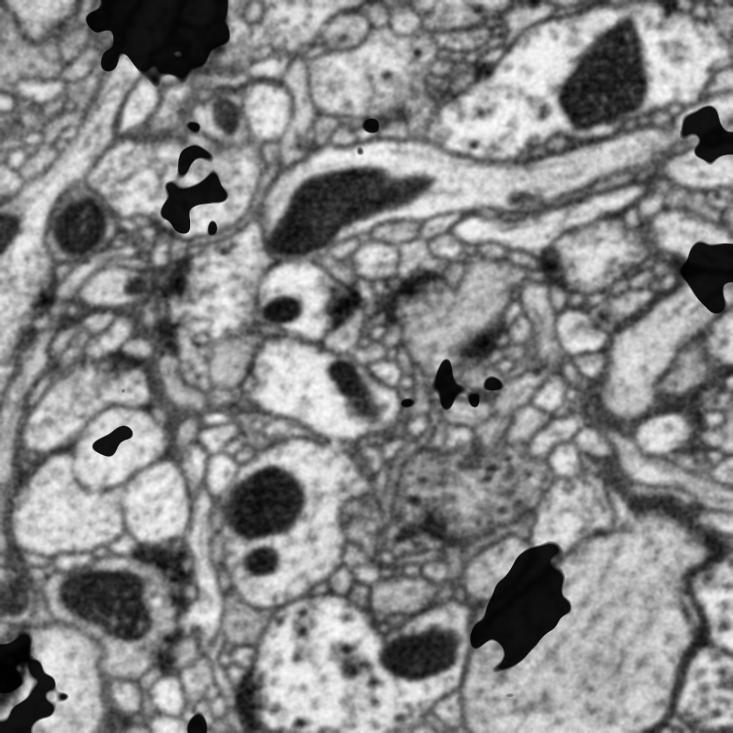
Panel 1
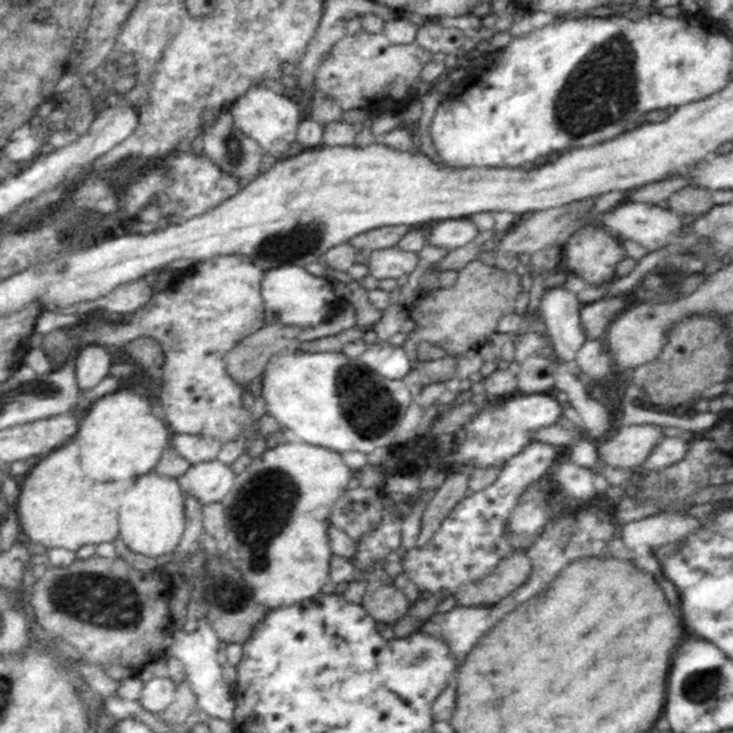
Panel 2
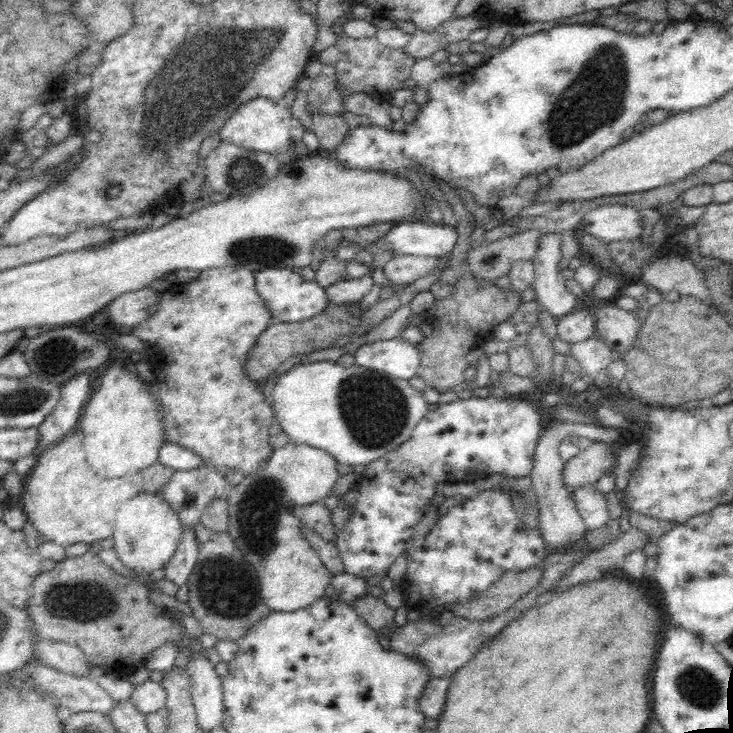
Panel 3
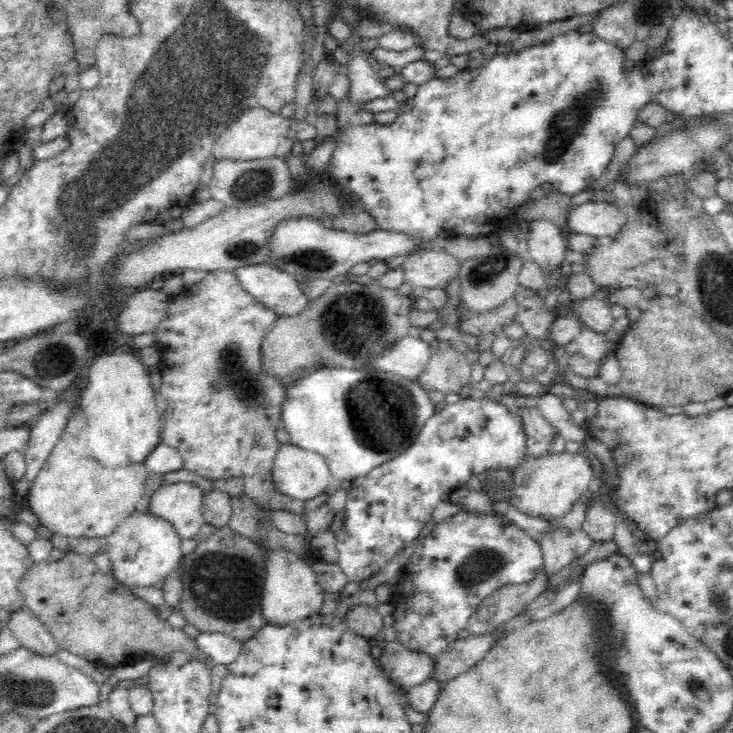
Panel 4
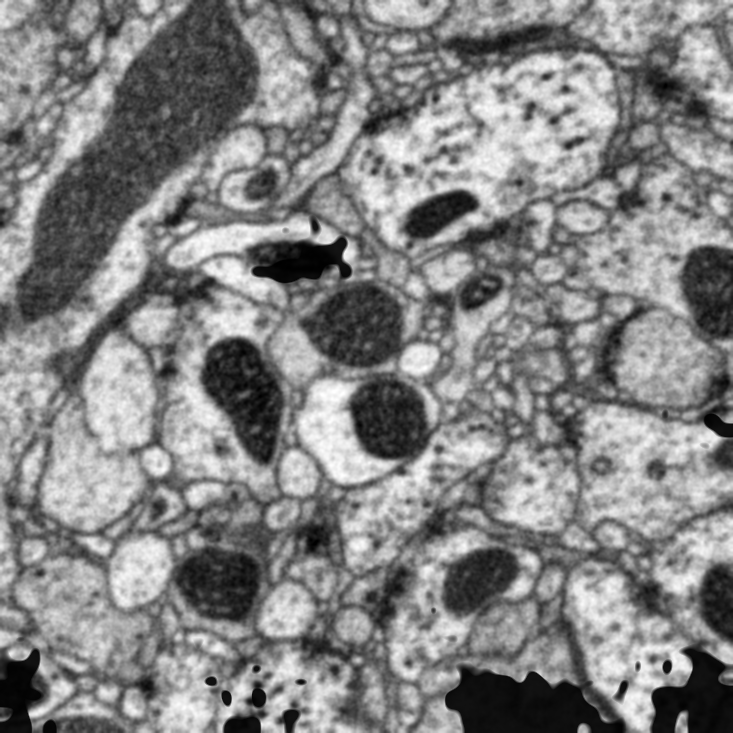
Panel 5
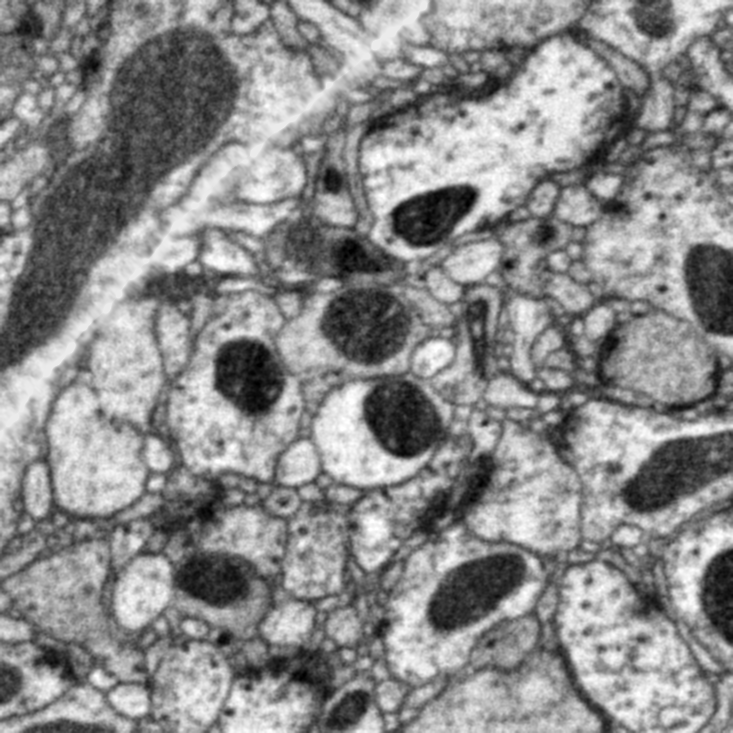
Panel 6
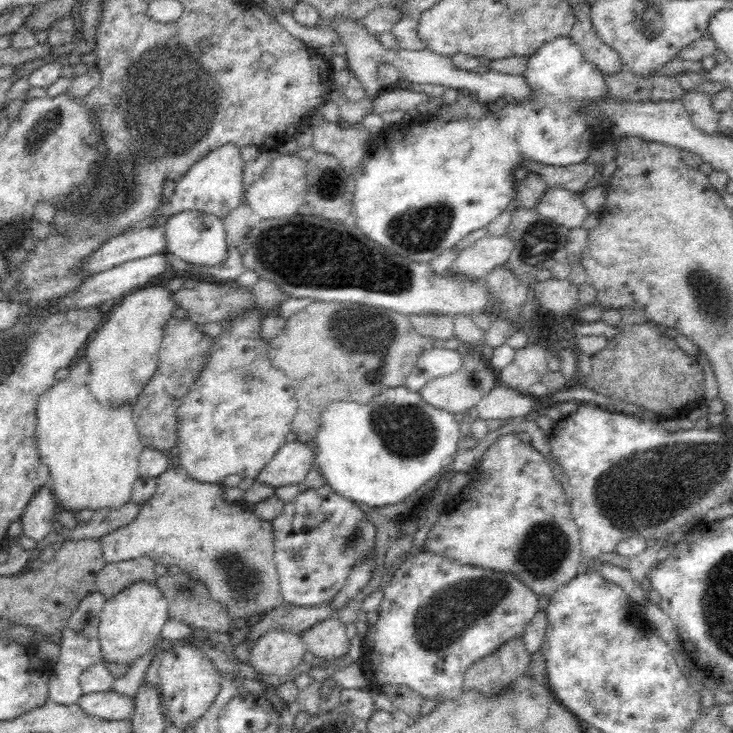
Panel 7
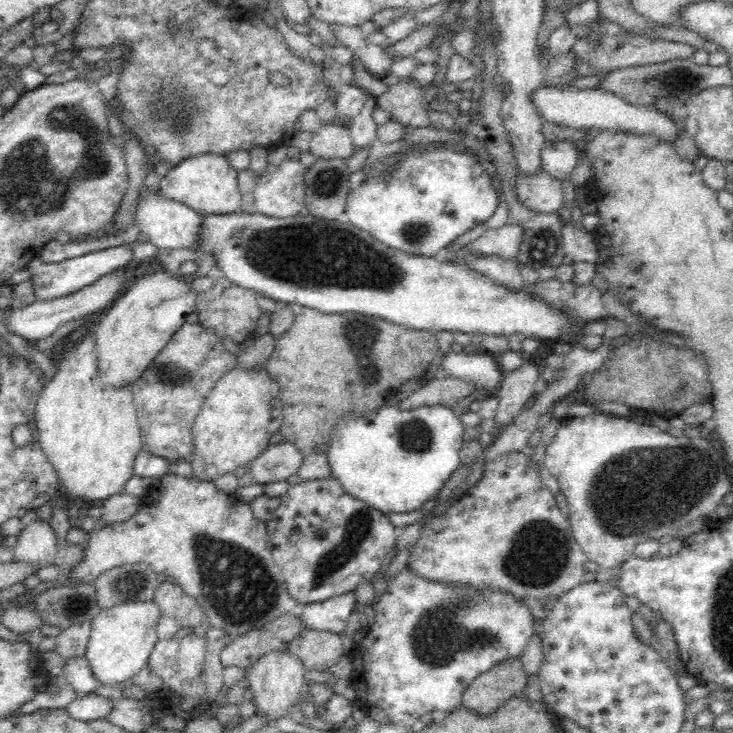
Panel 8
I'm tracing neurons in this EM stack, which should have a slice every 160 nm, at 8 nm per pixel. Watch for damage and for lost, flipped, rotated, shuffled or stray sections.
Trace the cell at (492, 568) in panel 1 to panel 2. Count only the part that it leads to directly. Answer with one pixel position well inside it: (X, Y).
(513, 571)

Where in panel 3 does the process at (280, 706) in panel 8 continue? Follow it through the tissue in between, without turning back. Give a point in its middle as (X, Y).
(291, 576)

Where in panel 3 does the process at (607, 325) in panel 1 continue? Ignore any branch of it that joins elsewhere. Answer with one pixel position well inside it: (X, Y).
(575, 328)

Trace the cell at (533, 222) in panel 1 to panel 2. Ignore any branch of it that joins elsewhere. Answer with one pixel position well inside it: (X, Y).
(452, 234)

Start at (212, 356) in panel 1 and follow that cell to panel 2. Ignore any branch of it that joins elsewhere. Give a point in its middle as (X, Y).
(247, 361)

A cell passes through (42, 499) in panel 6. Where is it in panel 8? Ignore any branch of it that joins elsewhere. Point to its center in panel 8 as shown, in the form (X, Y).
(37, 545)

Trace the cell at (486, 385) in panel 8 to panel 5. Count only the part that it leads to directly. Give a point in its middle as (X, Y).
(418, 360)

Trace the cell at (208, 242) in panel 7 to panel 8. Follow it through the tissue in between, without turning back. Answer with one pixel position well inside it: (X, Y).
(166, 224)

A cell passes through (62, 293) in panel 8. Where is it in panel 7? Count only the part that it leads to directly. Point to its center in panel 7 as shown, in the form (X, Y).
(149, 242)

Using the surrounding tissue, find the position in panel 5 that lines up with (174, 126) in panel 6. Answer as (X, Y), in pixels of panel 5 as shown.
(179, 121)

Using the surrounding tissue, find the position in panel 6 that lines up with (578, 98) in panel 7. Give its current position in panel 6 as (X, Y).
(583, 93)

